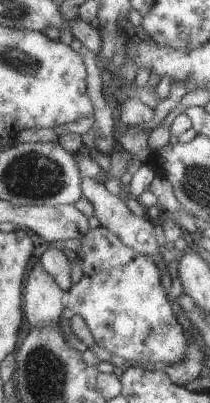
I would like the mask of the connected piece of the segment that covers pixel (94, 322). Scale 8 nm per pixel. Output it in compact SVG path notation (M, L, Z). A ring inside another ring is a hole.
M105 227L91 229L88 234L81 236L81 248L77 252L81 258L83 278L73 284L68 295L68 308L71 314L79 314L92 330L95 343L111 352L132 362L151 362L151 364L177 364L185 358L189 336L185 334L183 326L176 315L176 305L169 300L165 288L161 285L159 269L153 264L153 258L139 254L137 249L129 248L120 236Z

